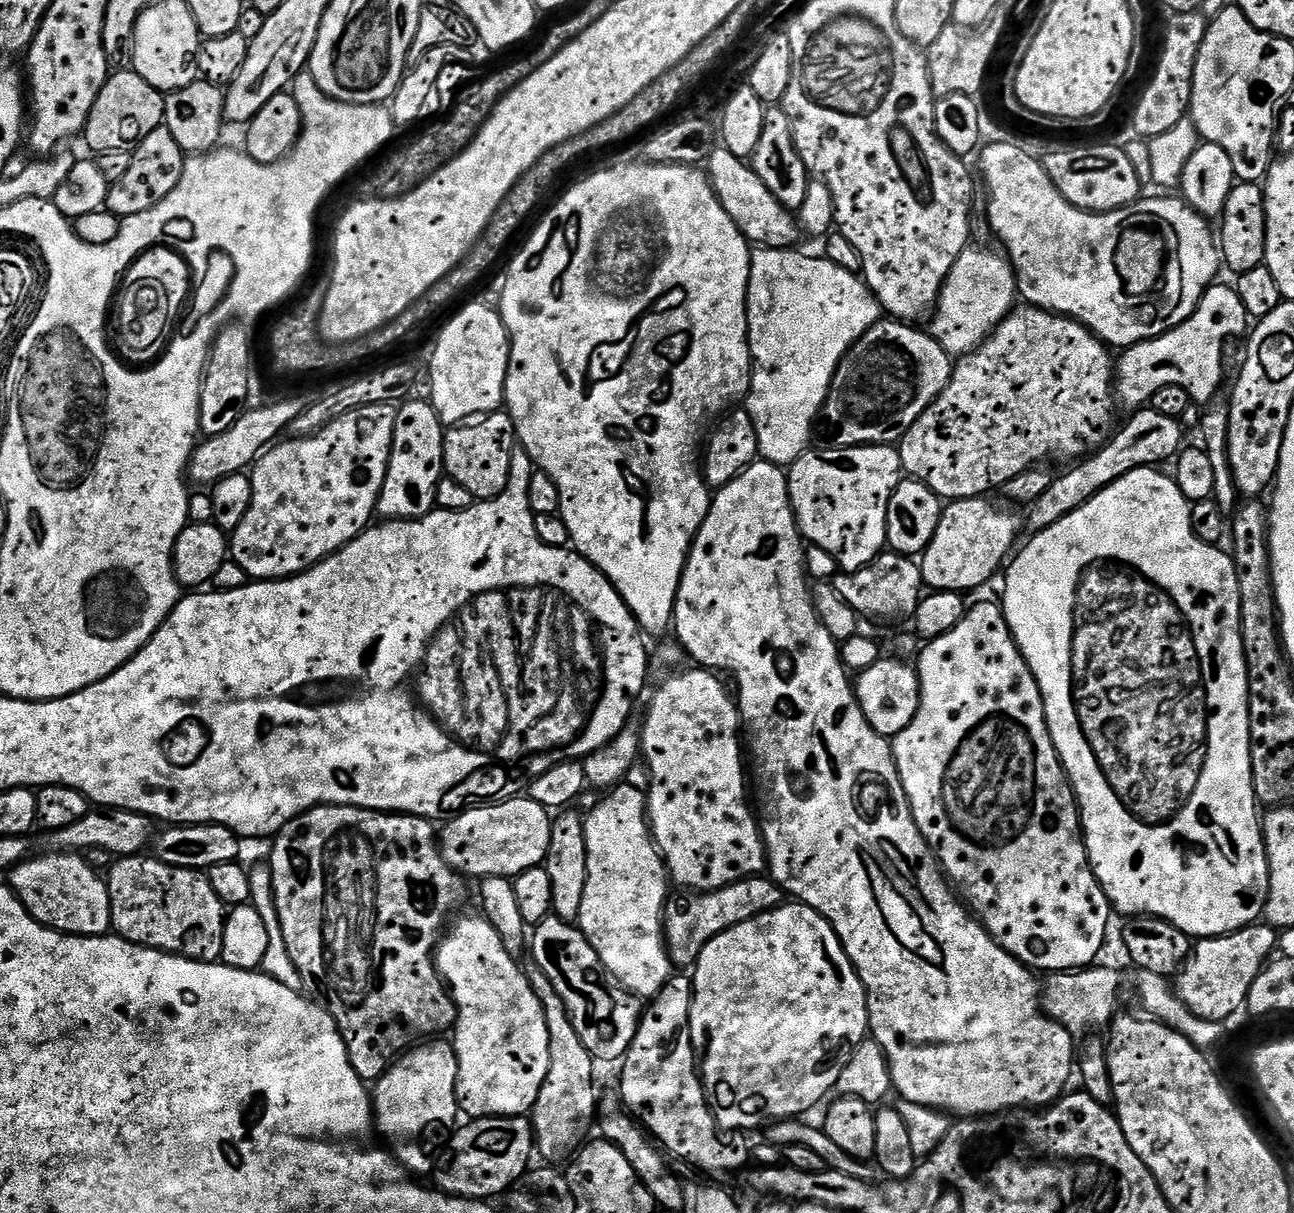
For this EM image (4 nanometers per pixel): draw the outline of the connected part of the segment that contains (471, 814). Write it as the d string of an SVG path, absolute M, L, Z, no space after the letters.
M531 798L503 800L489 808L469 808L453 815L438 836L440 857L461 877L502 876L515 878L526 870L543 865L550 850L553 817Z

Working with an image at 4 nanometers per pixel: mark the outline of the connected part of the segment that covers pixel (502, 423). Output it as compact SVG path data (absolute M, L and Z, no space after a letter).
M507 411L491 412L475 422L452 426L444 433L444 471L447 479L470 490L473 501L494 500L508 485L511 451L518 445L516 427Z

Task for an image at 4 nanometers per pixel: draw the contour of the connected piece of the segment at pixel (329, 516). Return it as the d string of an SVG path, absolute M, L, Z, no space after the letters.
M395 403L362 406L342 414L342 418L318 432L284 438L271 445L250 469L250 510L246 510L246 518L230 533L230 559L238 562L253 581L285 580L313 568L362 535L373 523L382 482L386 482L396 409Z

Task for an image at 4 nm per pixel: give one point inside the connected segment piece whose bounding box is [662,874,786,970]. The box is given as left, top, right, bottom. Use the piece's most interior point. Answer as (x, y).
(690, 920)

